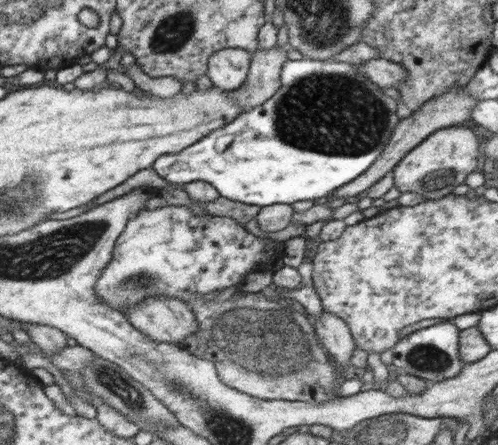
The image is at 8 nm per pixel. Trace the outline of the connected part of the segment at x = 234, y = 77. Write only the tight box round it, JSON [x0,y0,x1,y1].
[209,48,252,91]

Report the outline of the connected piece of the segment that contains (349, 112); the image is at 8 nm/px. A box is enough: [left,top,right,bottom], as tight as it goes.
[154,58,400,208]

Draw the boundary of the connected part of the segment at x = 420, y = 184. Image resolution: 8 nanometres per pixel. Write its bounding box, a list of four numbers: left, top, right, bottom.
[392,124,478,201]

